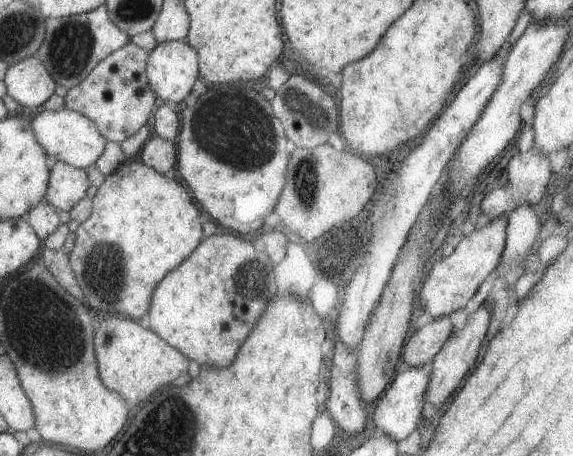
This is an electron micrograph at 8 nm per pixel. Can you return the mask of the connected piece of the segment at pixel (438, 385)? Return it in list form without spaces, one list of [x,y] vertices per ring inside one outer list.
[[[490,303],[480,305],[476,310],[468,313],[464,328],[460,332],[451,333],[451,335],[442,343],[440,351],[432,359],[432,372],[428,381],[428,389],[424,393],[424,402],[429,403],[435,409],[442,407],[442,403],[456,391],[460,389],[460,383],[464,381],[464,375],[470,371],[474,365],[480,343],[486,335],[487,327],[490,323]]]

